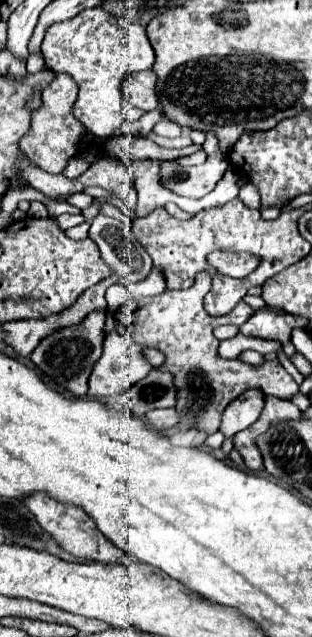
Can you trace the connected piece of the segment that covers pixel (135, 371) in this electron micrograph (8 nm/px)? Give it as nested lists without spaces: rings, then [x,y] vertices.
[[[117,330],[109,332],[105,336],[105,344],[103,344],[103,356],[99,358],[99,362],[95,364],[91,376],[89,376],[89,390],[87,396],[93,400],[99,398],[109,398],[109,396],[117,396],[121,392],[125,392],[129,386],[137,384],[141,378],[145,378],[151,372],[151,364],[143,358],[143,348],[133,342],[131,336],[123,336]]]

